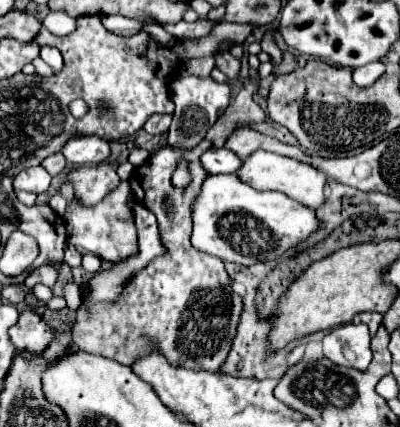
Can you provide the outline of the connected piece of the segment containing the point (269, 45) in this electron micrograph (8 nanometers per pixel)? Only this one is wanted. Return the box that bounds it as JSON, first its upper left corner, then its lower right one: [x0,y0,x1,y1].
[260,30,282,66]

